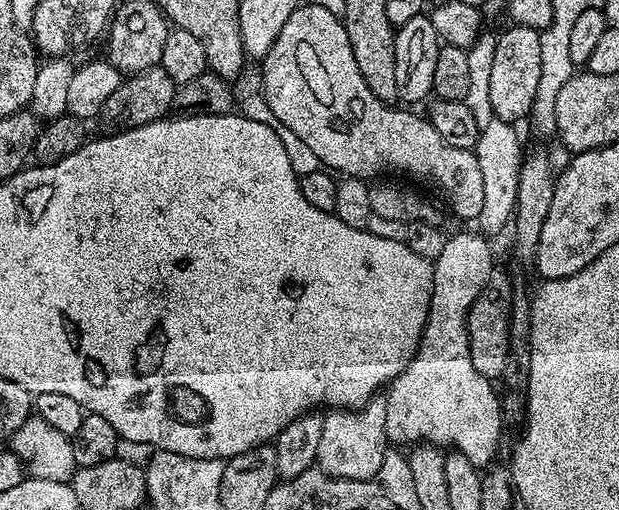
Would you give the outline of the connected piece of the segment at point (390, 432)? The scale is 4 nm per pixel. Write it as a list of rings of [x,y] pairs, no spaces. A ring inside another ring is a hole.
[[[481,232],[458,233],[447,236],[444,251],[432,262],[434,282],[430,296],[430,310],[418,350],[412,360],[407,361],[404,371],[385,390],[386,399],[386,439],[394,447],[413,447],[427,444],[437,447],[449,447],[460,452],[479,467],[491,464],[494,452],[502,441],[502,423],[504,424],[503,402],[500,393],[494,390],[491,378],[480,375],[476,367],[472,367],[472,355],[468,347],[466,320],[468,311],[480,295],[484,283],[488,283],[488,275],[496,267],[494,253],[490,250],[489,240]]]

